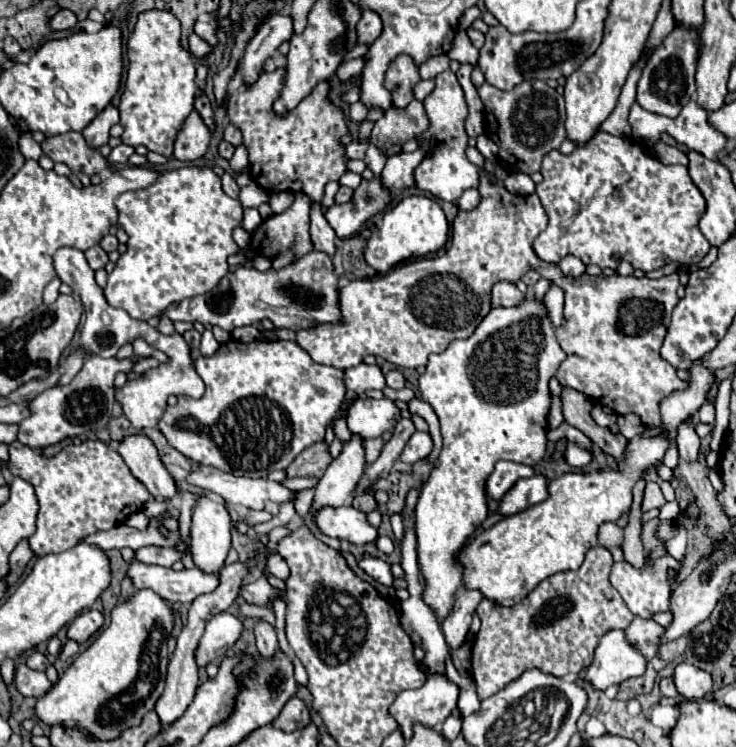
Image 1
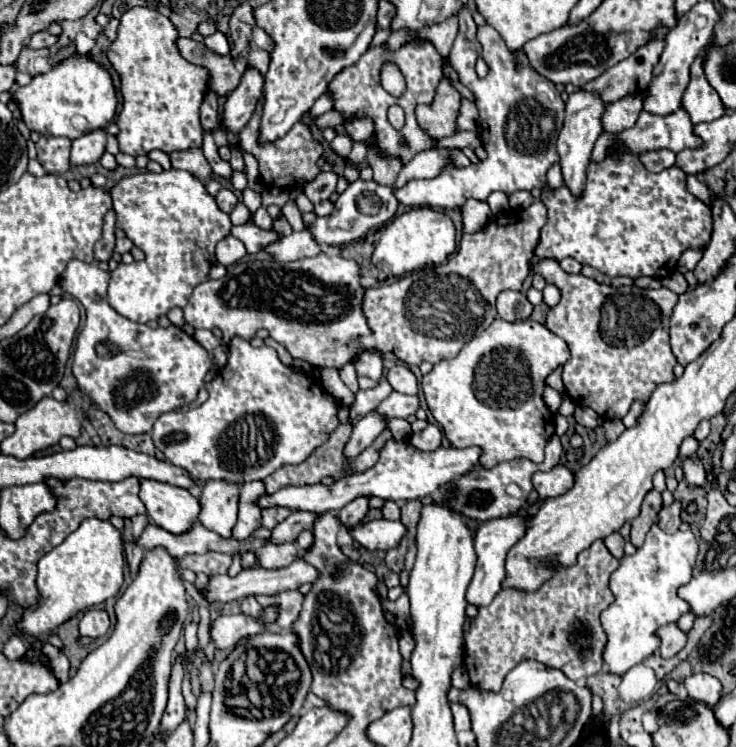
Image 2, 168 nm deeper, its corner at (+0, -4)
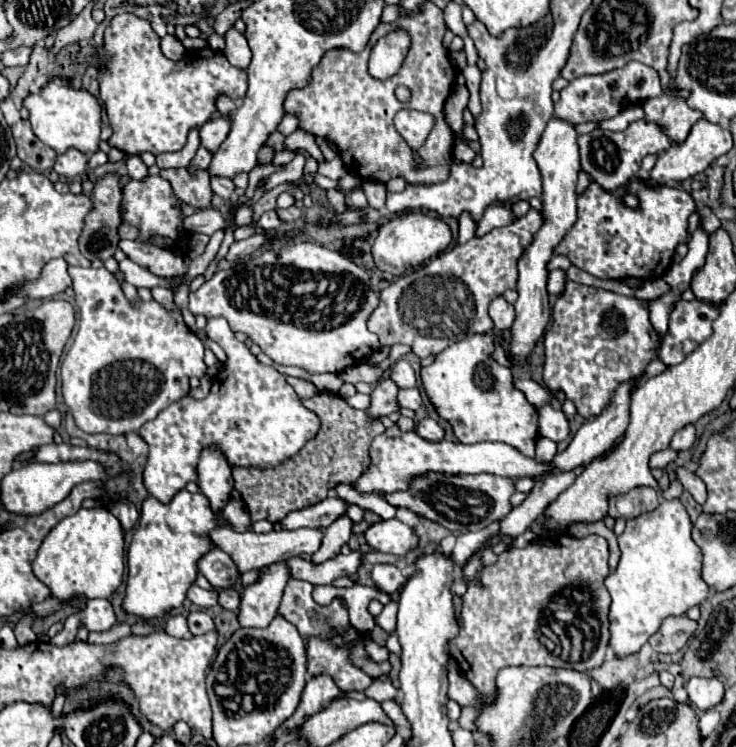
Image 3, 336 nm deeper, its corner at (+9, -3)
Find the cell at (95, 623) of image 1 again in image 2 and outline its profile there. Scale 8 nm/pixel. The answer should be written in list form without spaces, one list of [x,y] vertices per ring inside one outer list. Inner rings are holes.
[[[87,610],[85,616],[81,618],[79,622],[79,632],[81,636],[87,636],[87,638],[99,638],[103,634],[107,634],[111,622],[109,622],[109,616],[105,610]]]

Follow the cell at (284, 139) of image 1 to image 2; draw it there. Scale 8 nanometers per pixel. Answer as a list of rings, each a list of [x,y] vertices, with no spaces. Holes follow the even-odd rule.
[[[261,98],[257,102],[257,108],[251,116],[251,120],[247,122],[247,126],[239,132],[239,146],[253,154],[259,162],[259,176],[261,176],[261,184],[267,188],[281,188],[285,192],[291,192],[295,188],[299,188],[297,182],[311,182],[321,174],[319,168],[319,158],[323,156],[323,144],[317,142],[311,134],[311,128],[305,122],[297,122],[283,138],[275,140],[275,142],[261,142],[259,140],[259,126],[261,126],[261,114],[263,114],[263,104],[265,100]]]

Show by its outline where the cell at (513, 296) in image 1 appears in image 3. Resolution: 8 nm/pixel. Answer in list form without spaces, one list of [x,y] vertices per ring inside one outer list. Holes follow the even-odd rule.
[[[498,297],[490,303],[490,319],[494,321],[494,329],[504,331],[514,323],[514,305],[510,305],[504,297]]]

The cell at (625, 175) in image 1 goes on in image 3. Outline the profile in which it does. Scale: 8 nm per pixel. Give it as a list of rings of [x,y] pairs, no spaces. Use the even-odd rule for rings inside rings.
[[[632,179],[630,185],[626,187],[626,191],[638,195],[638,199],[640,199],[638,211],[628,209],[622,203],[622,197],[602,191],[600,187],[594,187],[594,183],[590,183],[586,193],[578,199],[578,221],[566,233],[566,239],[562,239],[562,243],[556,247],[554,253],[566,255],[572,265],[576,265],[578,269],[582,269],[594,277],[600,277],[600,279],[628,279],[628,277],[650,279],[652,275],[662,277],[672,263],[674,249],[680,243],[688,243],[688,217],[694,213],[696,203],[682,189],[674,189],[674,187],[666,187],[666,185],[658,187],[658,189],[650,189],[638,179]]]

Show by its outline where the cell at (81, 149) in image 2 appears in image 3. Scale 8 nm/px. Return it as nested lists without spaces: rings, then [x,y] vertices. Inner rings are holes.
[[[66,151],[64,155],[58,155],[54,171],[64,177],[78,177],[88,171],[88,157],[80,151]]]

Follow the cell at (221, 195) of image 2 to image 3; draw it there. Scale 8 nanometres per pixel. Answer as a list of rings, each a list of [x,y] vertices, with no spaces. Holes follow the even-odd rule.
[[[214,207],[210,211],[196,211],[194,215],[186,217],[182,221],[182,227],[188,229],[190,233],[204,233],[204,235],[212,235],[214,231],[224,227],[224,217],[220,211],[216,211]]]

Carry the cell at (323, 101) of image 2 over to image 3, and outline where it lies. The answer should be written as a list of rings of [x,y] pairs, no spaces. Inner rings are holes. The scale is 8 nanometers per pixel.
[[[284,115],[284,119],[282,119],[280,125],[278,125],[278,131],[288,137],[290,133],[296,131],[296,127],[298,127],[298,119],[296,119],[294,115]]]

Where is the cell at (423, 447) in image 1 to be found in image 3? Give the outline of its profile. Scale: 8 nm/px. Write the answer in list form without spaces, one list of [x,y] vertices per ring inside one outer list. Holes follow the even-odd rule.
[[[426,417],[426,419],[422,419],[420,423],[418,423],[418,435],[422,435],[424,439],[428,439],[428,441],[442,441],[444,439],[444,429],[442,429],[442,425],[438,423],[438,421],[434,421],[434,419],[430,419],[430,417]]]

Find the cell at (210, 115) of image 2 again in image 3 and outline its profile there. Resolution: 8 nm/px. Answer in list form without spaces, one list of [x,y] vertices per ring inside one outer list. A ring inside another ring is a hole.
[[[194,129],[190,133],[190,139],[186,143],[186,147],[182,151],[176,153],[162,153],[156,157],[156,165],[160,169],[178,169],[178,167],[186,167],[190,163],[190,159],[194,157],[194,151],[200,147],[198,143],[198,129]]]

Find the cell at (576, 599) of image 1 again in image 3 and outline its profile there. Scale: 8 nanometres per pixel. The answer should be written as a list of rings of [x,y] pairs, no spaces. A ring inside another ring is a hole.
[[[560,535],[554,539],[534,541],[524,549],[508,549],[498,555],[494,565],[482,569],[478,581],[468,585],[468,591],[462,595],[462,611],[458,619],[458,635],[450,639],[450,655],[460,665],[466,679],[476,687],[480,695],[478,707],[462,709],[462,729],[476,731],[476,719],[482,709],[490,705],[496,697],[496,675],[504,667],[518,665],[548,665],[548,667],[564,667],[578,671],[592,671],[602,665],[606,647],[610,641],[608,631],[608,611],[610,611],[610,595],[604,587],[604,579],[610,575],[608,569],[608,543],[600,535],[588,537],[572,537]]]

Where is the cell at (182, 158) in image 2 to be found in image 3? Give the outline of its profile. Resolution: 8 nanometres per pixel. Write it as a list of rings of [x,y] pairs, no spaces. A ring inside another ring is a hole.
[[[186,167],[162,169],[160,177],[170,181],[176,199],[180,199],[184,205],[190,205],[194,209],[210,209],[212,189],[210,189],[210,179],[204,169],[194,175],[190,175]]]

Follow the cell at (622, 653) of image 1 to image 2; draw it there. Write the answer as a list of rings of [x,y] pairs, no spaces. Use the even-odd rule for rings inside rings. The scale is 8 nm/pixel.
[[[653,524],[651,530],[647,532],[645,544],[633,556],[625,556],[621,560],[621,566],[611,574],[611,590],[615,594],[615,602],[601,616],[601,624],[607,634],[603,662],[607,664],[607,670],[611,674],[623,676],[629,668],[641,664],[651,654],[655,654],[655,650],[659,648],[659,640],[655,638],[655,630],[667,622],[677,622],[681,614],[689,612],[687,602],[677,596],[677,588],[691,580],[695,556],[697,556],[697,538],[691,530],[685,530],[685,532],[677,530],[677,532],[669,534],[669,532],[663,532],[657,524]]]

